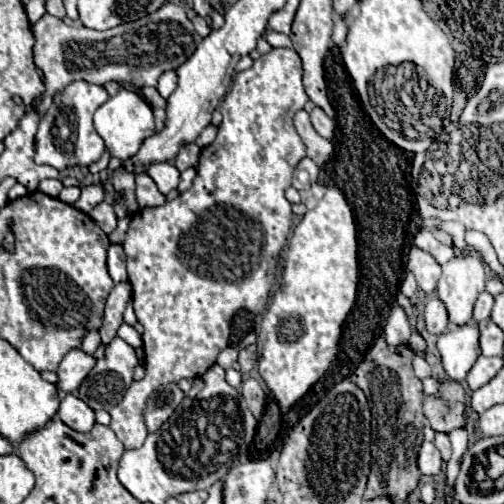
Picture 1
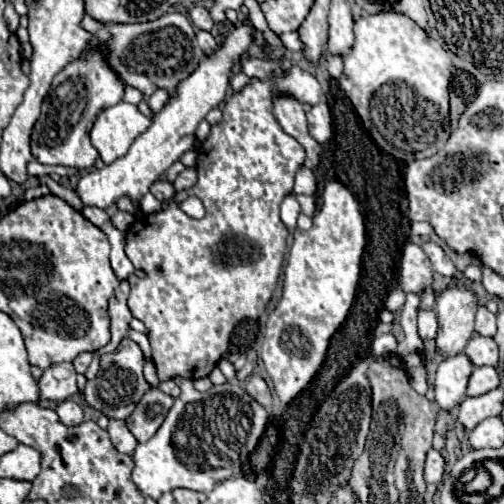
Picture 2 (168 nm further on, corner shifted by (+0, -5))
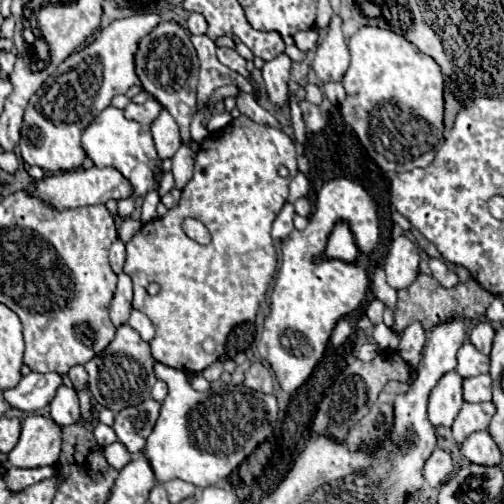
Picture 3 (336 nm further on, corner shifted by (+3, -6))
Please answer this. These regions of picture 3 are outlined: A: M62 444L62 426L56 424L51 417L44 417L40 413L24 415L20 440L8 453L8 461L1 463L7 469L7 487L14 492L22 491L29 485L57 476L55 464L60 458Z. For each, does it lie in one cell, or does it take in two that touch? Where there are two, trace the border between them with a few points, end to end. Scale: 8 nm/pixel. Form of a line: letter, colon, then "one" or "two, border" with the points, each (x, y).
A: two, border (54, 465), (45, 464), (28, 468), (12, 466), (7, 470)

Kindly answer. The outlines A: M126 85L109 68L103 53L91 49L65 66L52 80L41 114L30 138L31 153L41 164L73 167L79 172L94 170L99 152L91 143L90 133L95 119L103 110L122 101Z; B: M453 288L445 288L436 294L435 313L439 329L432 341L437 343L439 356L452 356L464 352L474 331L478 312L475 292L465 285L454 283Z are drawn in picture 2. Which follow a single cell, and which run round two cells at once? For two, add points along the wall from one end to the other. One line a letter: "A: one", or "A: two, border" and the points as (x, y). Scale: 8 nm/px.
A: one
B: one

